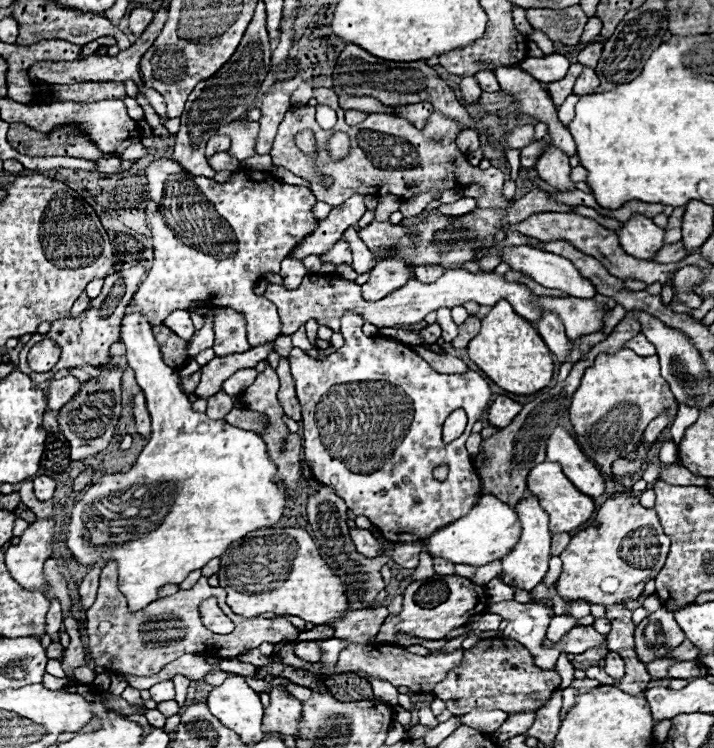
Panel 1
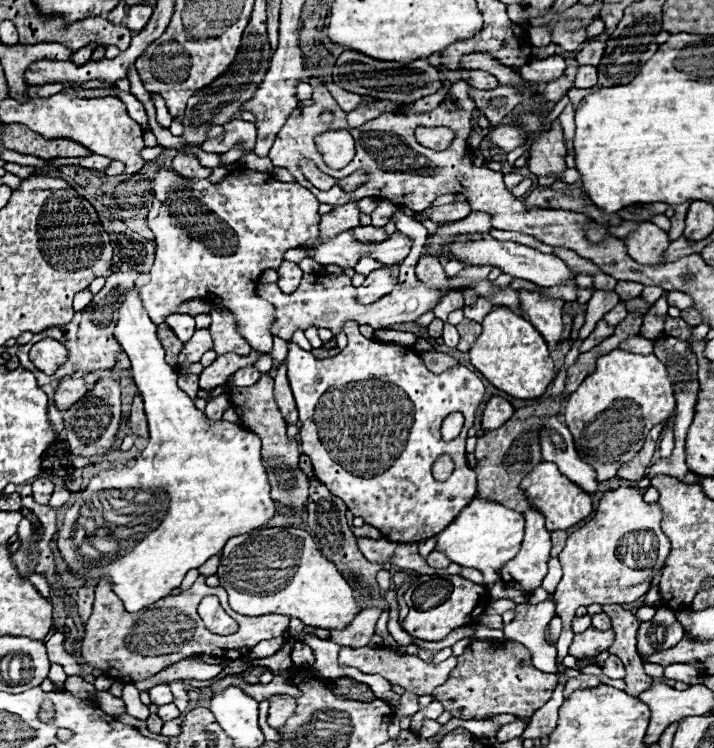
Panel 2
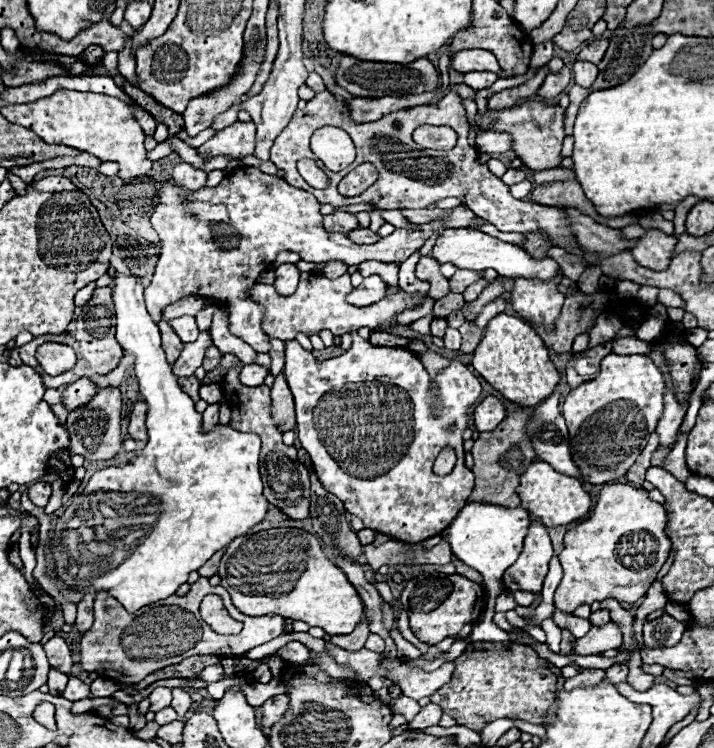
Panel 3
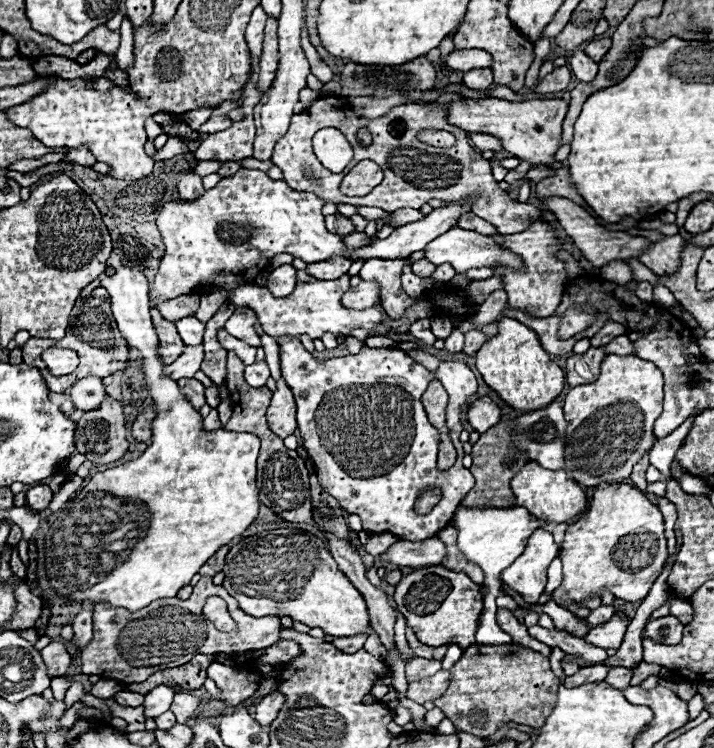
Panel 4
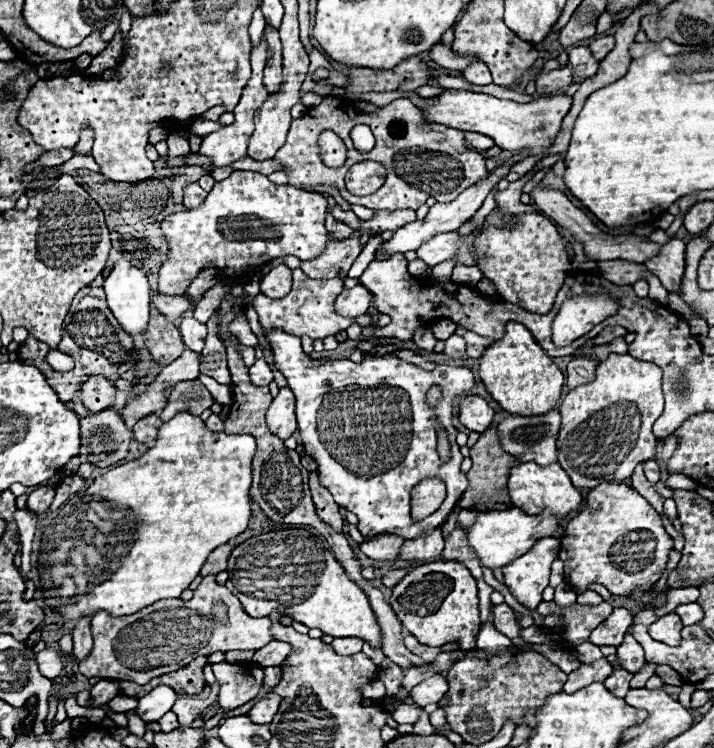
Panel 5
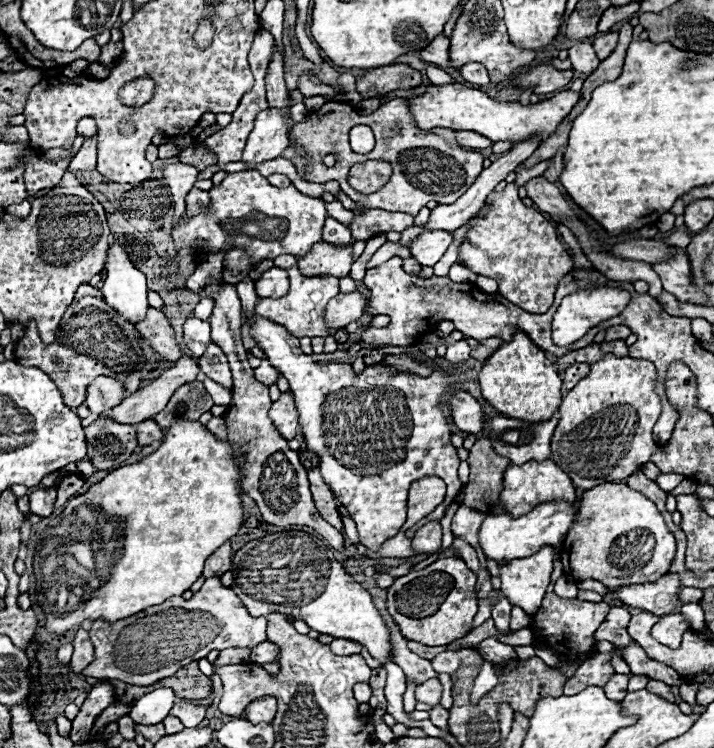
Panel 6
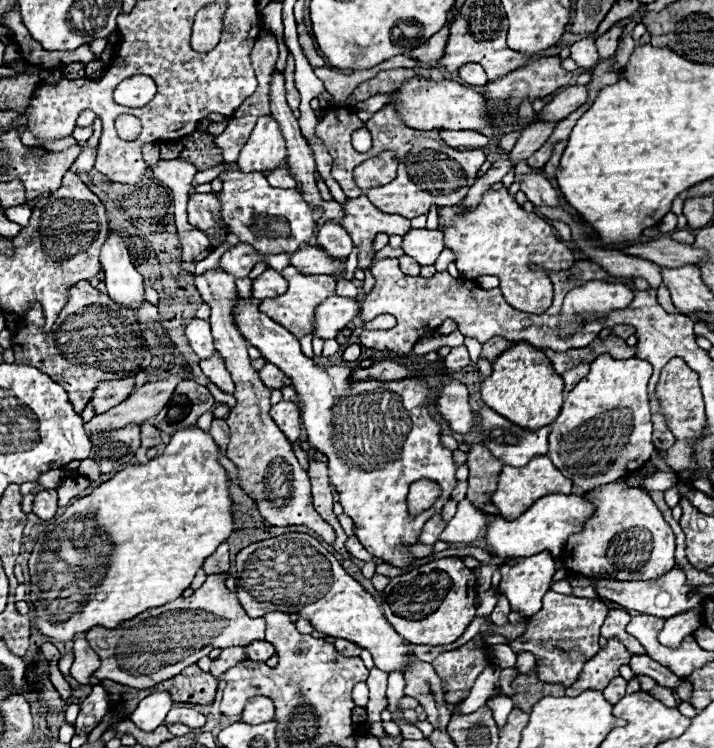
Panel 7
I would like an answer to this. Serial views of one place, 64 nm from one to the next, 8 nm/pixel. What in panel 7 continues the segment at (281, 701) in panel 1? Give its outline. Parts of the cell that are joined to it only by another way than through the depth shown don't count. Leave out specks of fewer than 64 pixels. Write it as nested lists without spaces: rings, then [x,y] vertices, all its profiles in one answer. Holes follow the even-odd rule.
[[[252,696],[246,704],[240,720],[250,722],[250,724],[274,720],[274,702],[266,696]]]

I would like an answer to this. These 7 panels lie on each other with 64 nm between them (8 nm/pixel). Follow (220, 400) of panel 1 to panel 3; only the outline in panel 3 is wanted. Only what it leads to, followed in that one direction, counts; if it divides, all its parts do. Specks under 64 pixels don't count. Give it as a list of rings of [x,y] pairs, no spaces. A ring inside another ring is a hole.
[[[210,404],[208,408],[206,408],[206,412],[204,412],[204,426],[206,426],[206,430],[210,430],[210,426],[216,426],[218,424],[218,406],[220,404]]]

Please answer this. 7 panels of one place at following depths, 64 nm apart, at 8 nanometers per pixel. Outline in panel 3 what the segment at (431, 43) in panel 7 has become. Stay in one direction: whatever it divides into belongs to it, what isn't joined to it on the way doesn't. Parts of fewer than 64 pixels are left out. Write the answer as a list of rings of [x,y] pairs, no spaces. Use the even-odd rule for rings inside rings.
[[[462,50],[454,54],[452,58],[452,68],[458,72],[474,72],[474,70],[488,70],[494,74],[500,74],[500,66],[494,58],[494,54],[486,50]]]

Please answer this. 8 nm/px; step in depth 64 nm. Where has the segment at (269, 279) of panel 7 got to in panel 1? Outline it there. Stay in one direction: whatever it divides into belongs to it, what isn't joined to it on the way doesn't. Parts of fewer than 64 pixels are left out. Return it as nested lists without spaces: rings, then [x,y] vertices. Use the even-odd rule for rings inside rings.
[[[284,258],[282,260],[282,268],[280,268],[280,276],[284,278],[284,286],[286,290],[294,290],[294,286],[300,286],[302,278],[306,276],[306,268],[302,266],[300,260],[292,260],[292,258]]]

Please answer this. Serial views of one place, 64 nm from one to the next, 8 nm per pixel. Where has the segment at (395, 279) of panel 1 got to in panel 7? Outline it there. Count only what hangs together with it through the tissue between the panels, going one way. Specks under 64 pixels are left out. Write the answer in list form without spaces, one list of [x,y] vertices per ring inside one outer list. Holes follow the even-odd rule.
[[[330,296],[314,312],[314,336],[322,340],[336,338],[338,330],[346,328],[354,316],[358,316],[360,302],[342,296]]]

